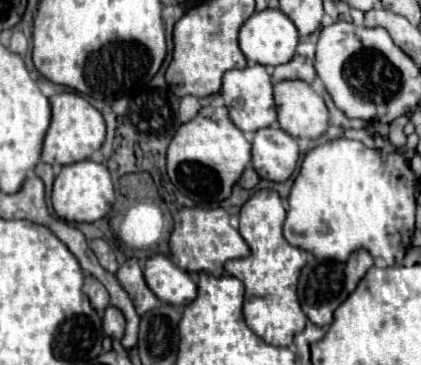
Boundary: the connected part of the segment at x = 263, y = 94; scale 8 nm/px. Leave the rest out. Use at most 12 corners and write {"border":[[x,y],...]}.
{"border":[[262,64],[224,74],[232,122],[256,132],[276,122],[272,80]]}

